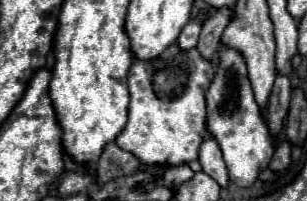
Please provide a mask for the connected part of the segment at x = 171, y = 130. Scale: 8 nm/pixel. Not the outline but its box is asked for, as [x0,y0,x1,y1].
[116,42,214,166]

